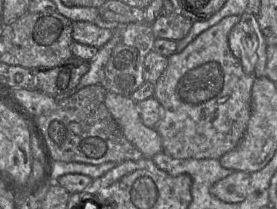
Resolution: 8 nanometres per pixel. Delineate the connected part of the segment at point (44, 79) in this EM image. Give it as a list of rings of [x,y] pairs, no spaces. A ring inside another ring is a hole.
[[[71,57],[60,66],[48,70],[32,69],[30,71],[37,79],[38,90],[56,97],[75,88],[88,70],[89,61]]]

